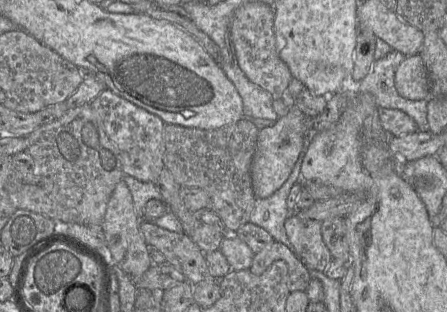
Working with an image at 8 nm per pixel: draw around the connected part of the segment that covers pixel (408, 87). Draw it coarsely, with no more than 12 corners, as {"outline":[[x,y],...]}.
{"outline":[[419,54],[406,57],[395,87],[409,100],[430,100],[431,85]]}

